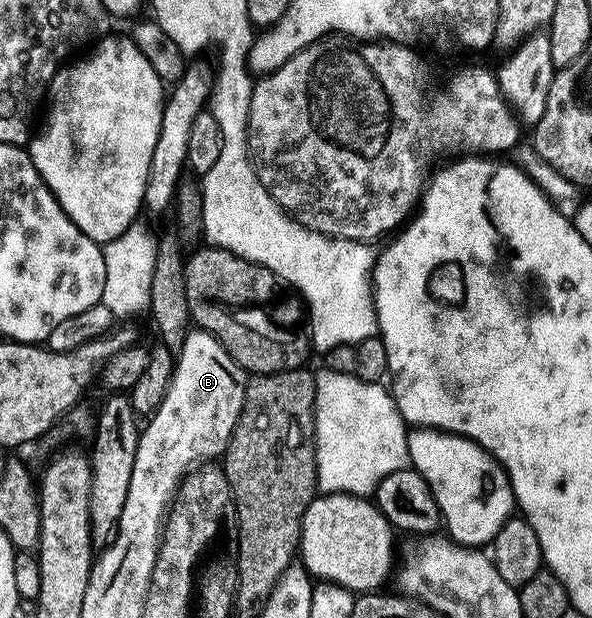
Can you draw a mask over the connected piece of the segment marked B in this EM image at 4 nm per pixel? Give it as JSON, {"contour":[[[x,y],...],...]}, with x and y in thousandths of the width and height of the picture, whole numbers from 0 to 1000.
{"contour":[[[329,531],[314,542],[299,571],[296,600],[279,647],[269,655],[269,665],[253,672],[250,683],[255,684],[240,691],[225,770],[218,777],[218,803],[211,803],[211,822],[204,828],[198,862],[186,882],[166,898],[174,908],[174,922],[167,922],[174,935],[181,935],[181,929],[194,929],[194,922],[201,922],[211,939],[240,940],[250,934],[253,911],[247,903],[221,896],[221,903],[208,908],[215,877],[242,877],[250,890],[262,885],[262,874],[274,869],[285,820],[304,791],[302,778],[314,770],[316,759],[319,767],[331,751],[355,749],[383,727],[383,715],[404,688],[419,617],[414,600],[353,537]]]}

